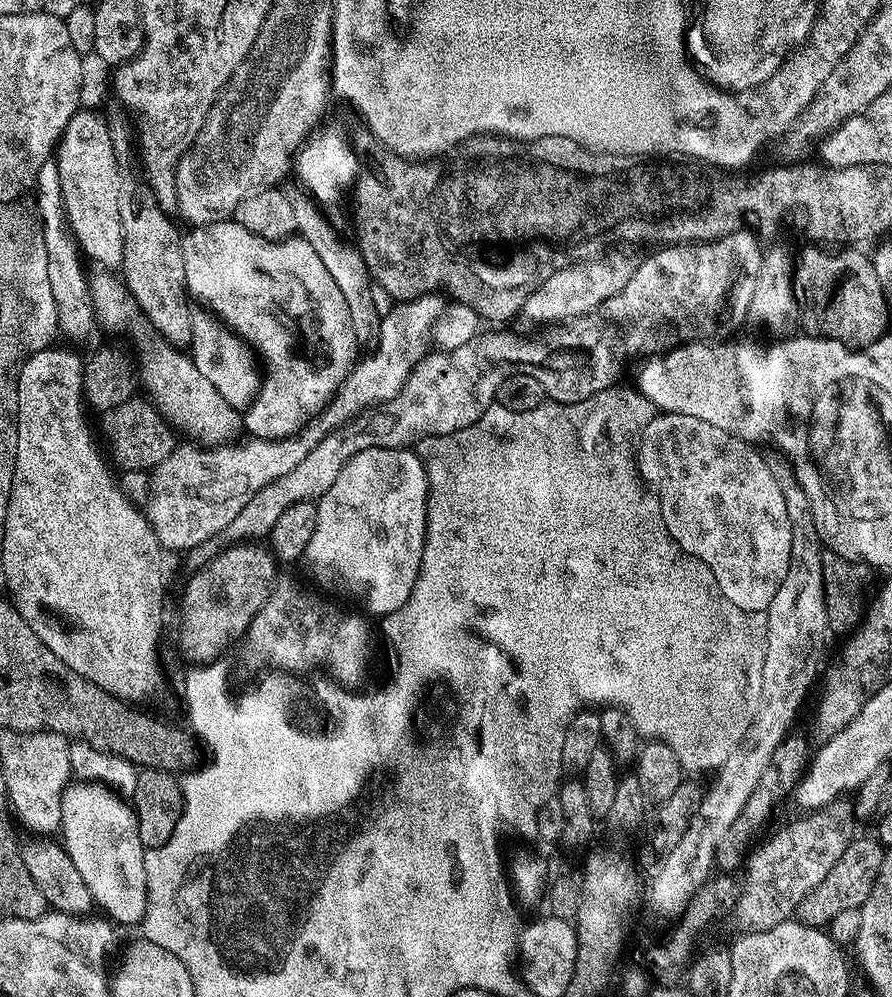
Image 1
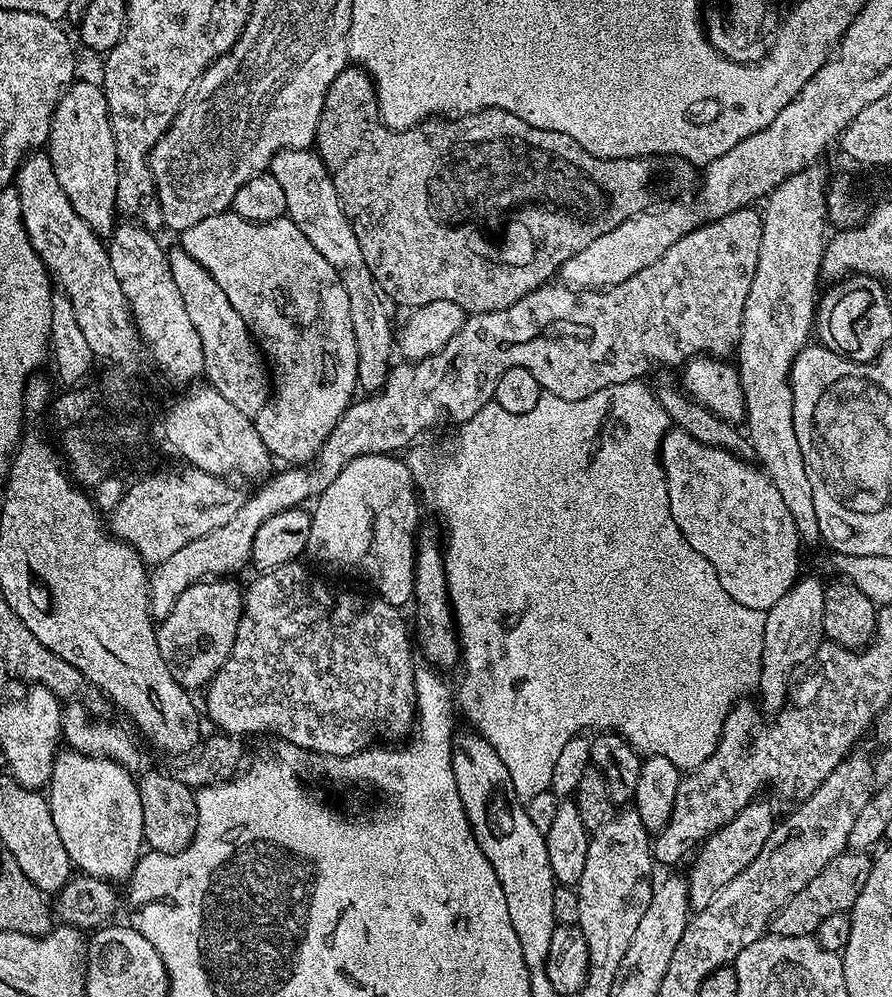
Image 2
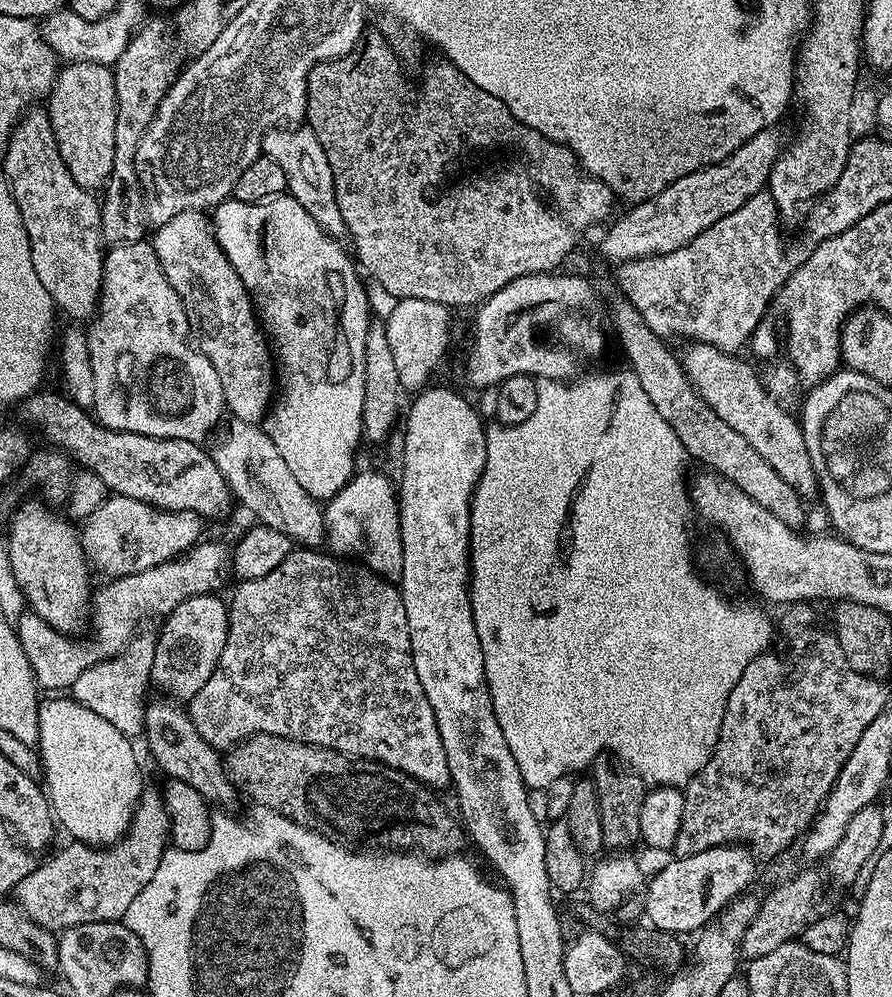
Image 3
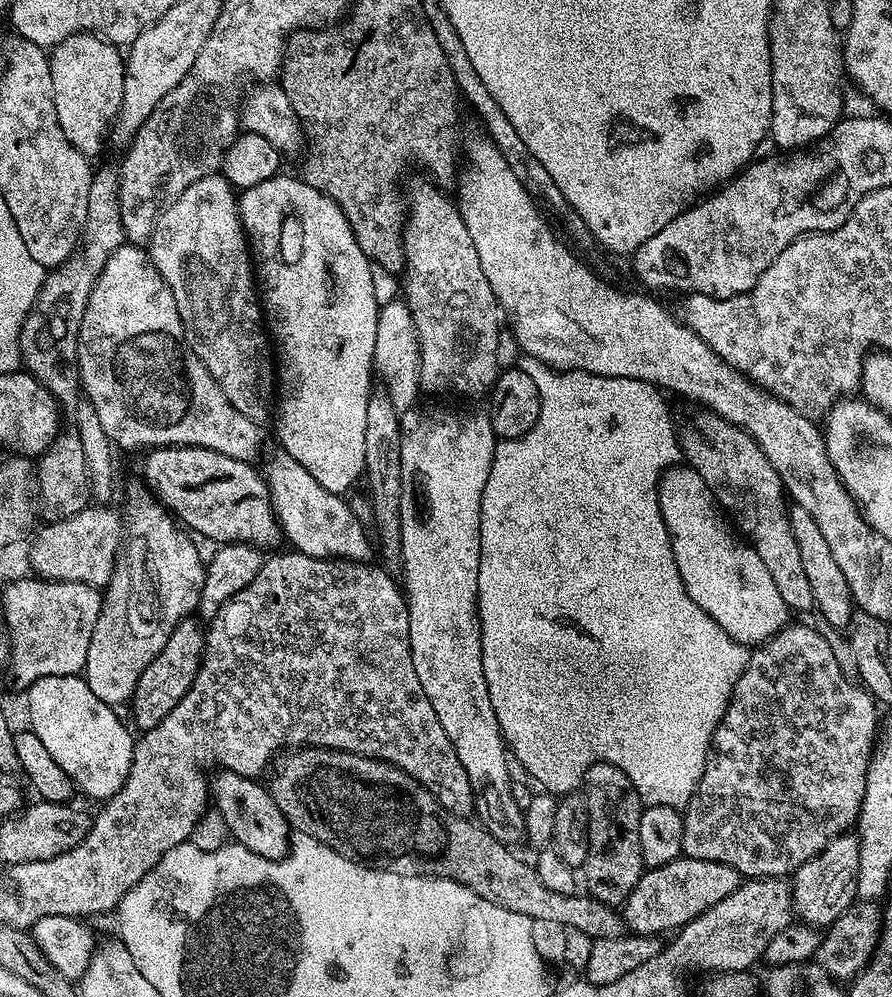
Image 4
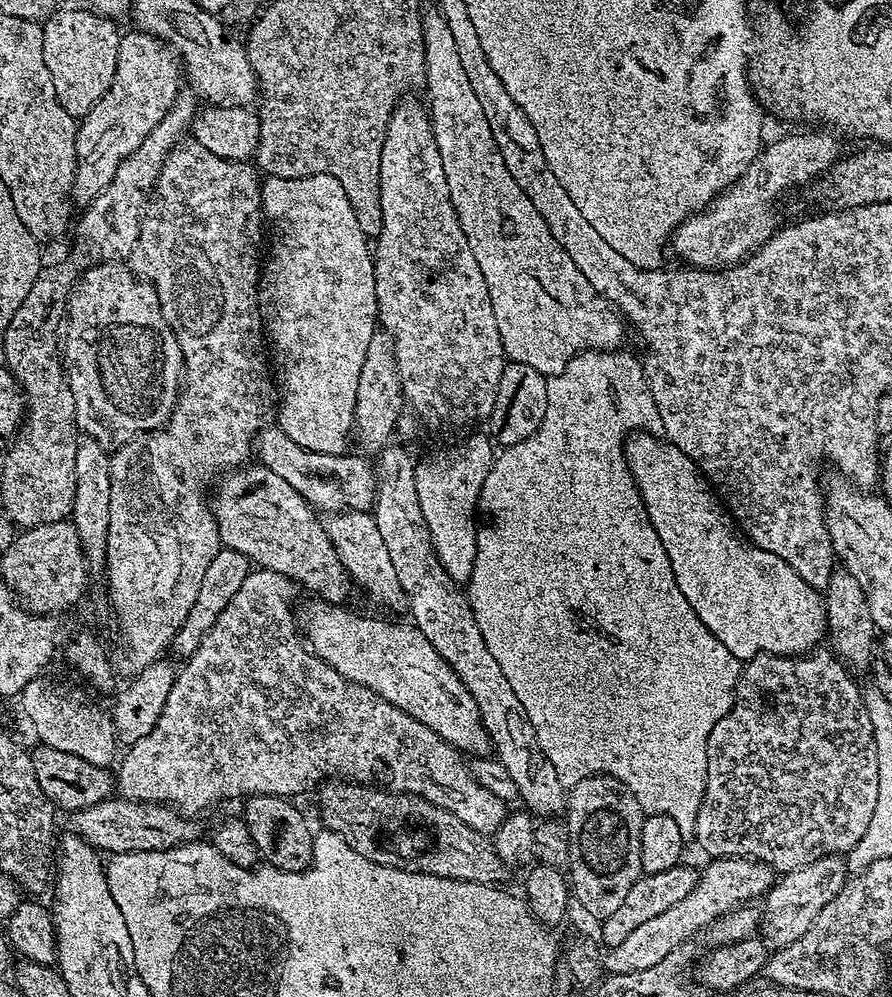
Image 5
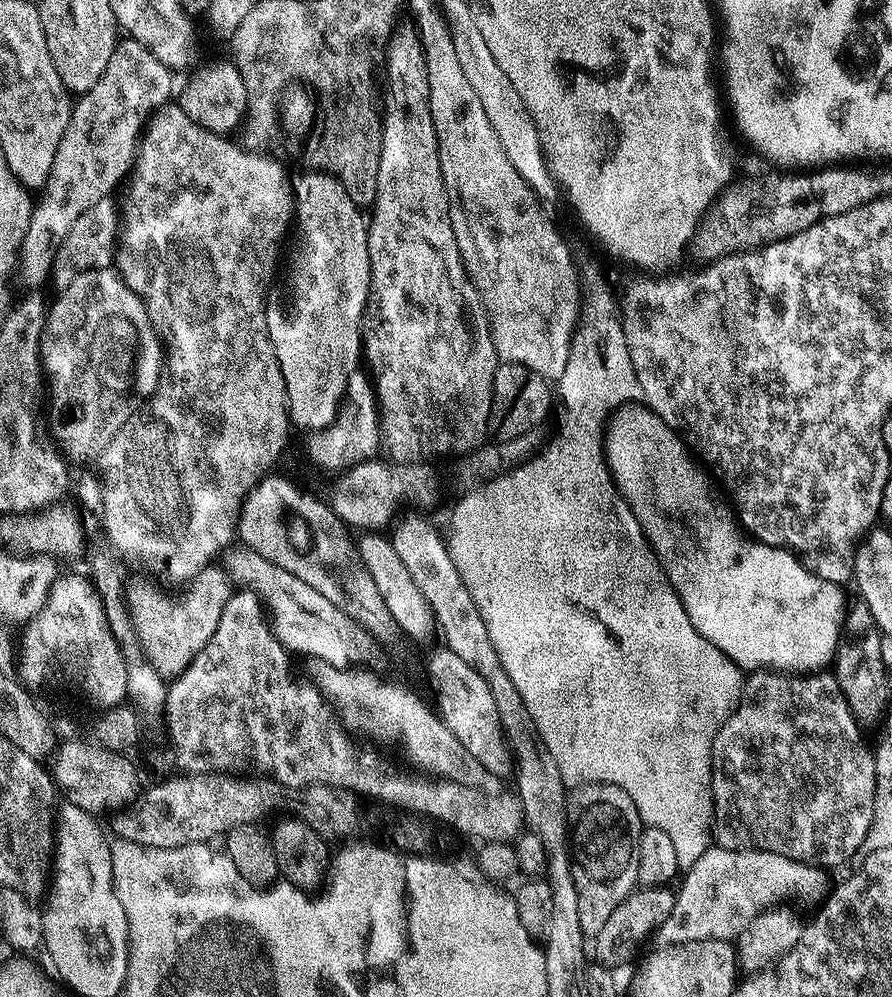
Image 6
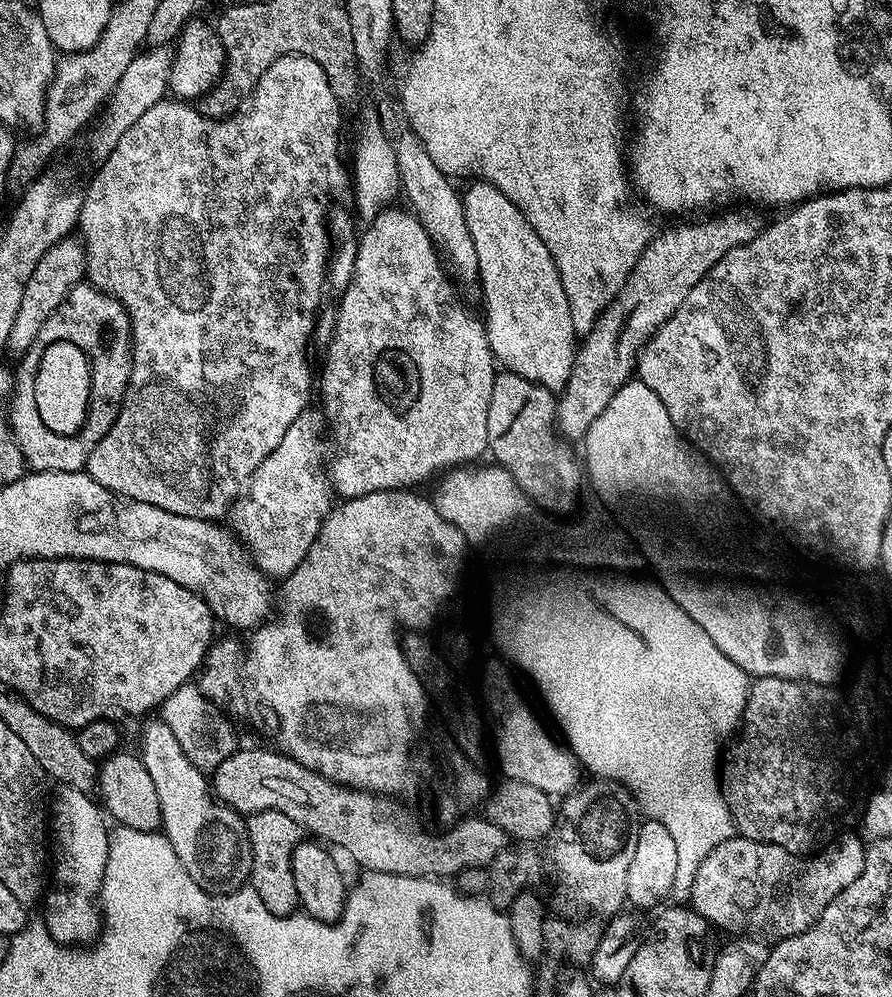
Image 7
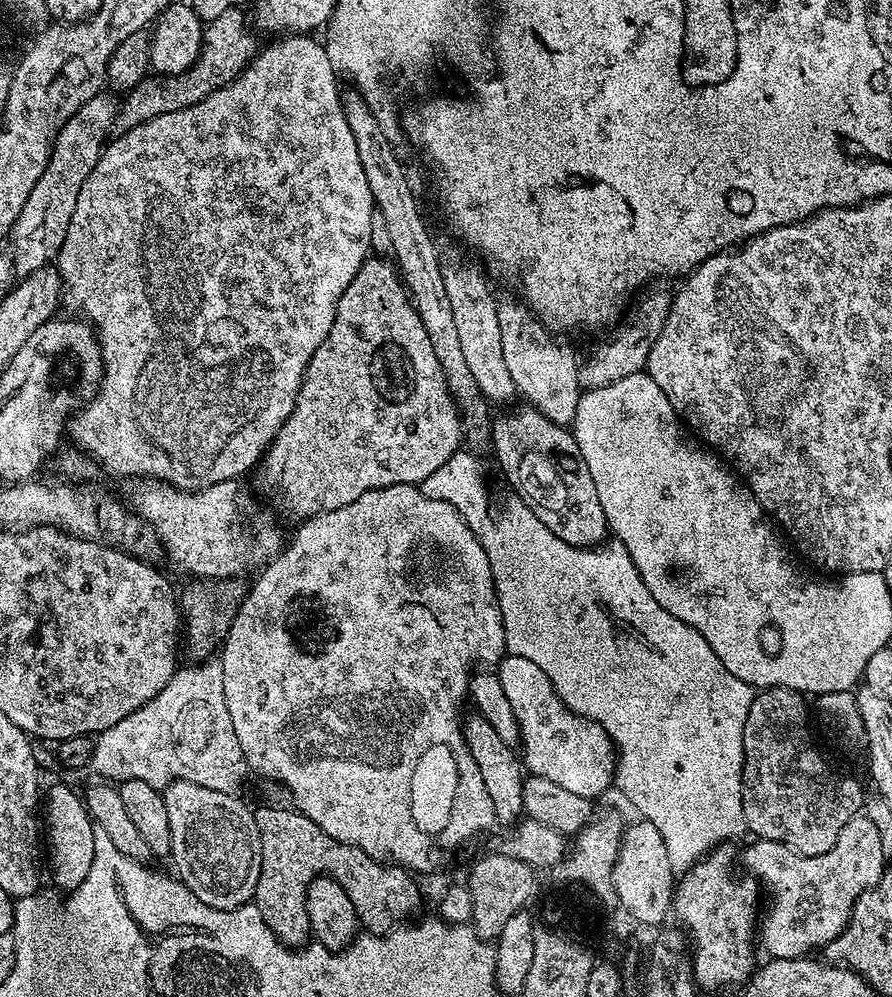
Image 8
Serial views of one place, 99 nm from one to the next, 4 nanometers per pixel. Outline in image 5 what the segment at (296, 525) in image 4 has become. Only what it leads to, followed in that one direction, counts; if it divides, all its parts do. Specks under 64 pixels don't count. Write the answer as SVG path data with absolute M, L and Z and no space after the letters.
M340 510L326 520L324 529L342 562L346 566L352 583L357 589L365 588L380 604L401 603L402 593L398 586L398 578L394 574L394 566L390 563L390 554L382 543L382 533L378 530L378 522L371 512L349 512Z

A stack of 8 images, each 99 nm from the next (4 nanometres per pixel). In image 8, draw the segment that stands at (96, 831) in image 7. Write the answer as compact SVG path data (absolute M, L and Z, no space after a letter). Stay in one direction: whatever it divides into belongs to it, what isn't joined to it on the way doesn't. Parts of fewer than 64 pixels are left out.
M68 784L47 785L42 796L42 824L46 829L46 860L52 863L52 876L63 890L71 890L84 879L93 860L93 823L83 795Z

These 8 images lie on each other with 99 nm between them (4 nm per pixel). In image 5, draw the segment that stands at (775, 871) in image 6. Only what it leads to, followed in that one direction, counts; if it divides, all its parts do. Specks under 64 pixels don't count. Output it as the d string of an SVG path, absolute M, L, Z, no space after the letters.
M726 858L725 860L709 859L704 872L699 873L696 886L678 906L670 906L666 914L658 914L658 918L650 918L643 926L626 938L626 942L620 942L614 948L608 948L603 957L603 971L605 973L621 976L622 974L634 974L638 970L650 970L650 966L658 966L662 958L666 958L671 952L683 949L684 943L691 936L703 933L715 922L738 908L751 905L752 900L759 901L767 896L774 885L774 873L767 864L757 860L743 860L742 858Z

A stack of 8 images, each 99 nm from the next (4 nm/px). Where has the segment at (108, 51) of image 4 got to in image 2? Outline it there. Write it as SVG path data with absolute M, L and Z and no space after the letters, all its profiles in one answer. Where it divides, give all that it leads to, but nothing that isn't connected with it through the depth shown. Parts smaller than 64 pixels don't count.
M80 78L64 89L52 115L46 151L54 166L54 175L58 177L58 186L62 186L62 190L66 190L66 198L70 198L70 206L74 206L78 218L82 218L82 222L86 222L86 226L90 226L90 230L94 230L97 236L101 238L111 236L112 229L118 223L116 210L118 166L116 165L112 123L108 117L106 94L99 83L91 84L90 81Z

